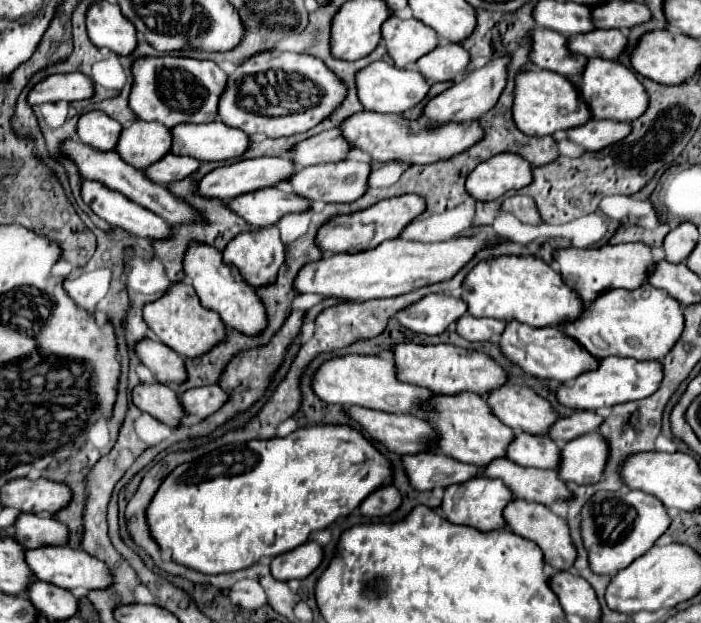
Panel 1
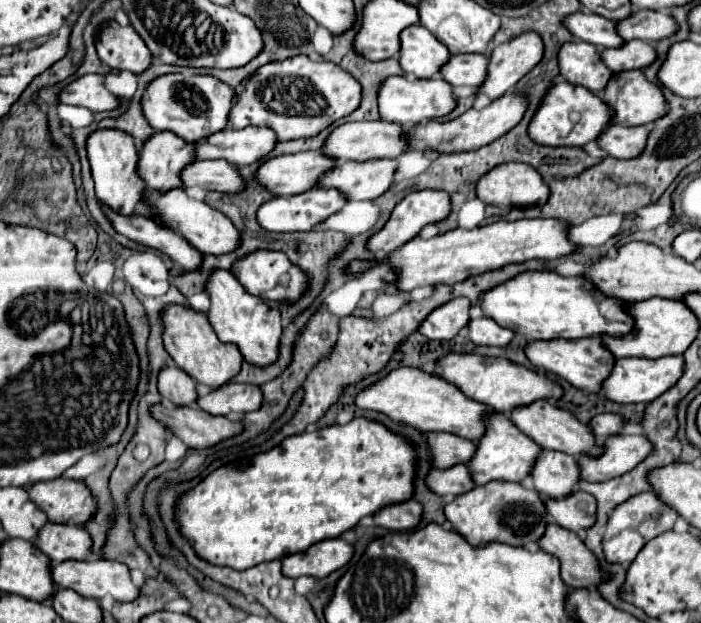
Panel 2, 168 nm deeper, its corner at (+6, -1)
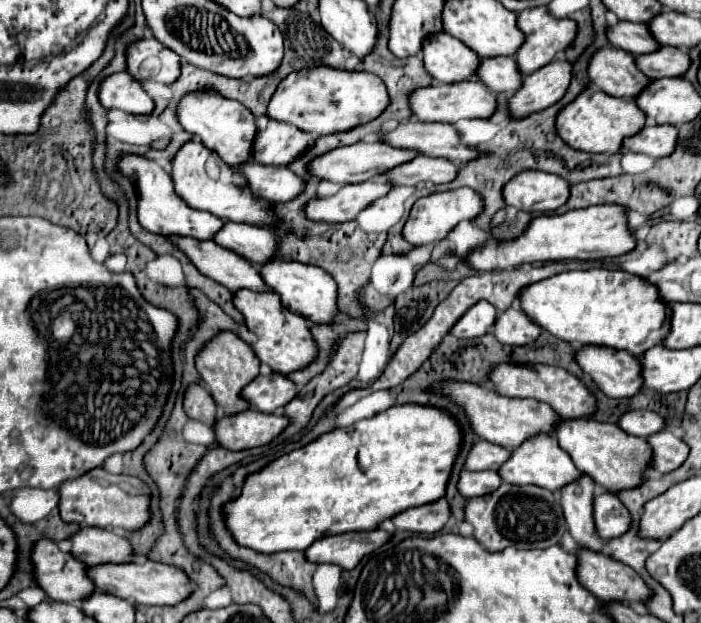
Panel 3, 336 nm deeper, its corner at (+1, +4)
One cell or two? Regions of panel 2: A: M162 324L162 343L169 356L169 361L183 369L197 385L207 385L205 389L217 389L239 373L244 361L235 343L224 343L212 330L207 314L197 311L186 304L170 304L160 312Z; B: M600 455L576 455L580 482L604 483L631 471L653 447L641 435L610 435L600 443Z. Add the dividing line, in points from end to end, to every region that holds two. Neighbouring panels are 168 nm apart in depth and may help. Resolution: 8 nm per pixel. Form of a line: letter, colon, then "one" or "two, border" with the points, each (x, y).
A: one
B: one

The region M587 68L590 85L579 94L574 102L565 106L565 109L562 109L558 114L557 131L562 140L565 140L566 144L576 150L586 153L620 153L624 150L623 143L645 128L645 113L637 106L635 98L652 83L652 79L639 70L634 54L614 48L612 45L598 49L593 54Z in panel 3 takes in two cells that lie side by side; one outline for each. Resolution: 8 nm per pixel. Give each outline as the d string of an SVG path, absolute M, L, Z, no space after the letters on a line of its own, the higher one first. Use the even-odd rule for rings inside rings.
M612 45L598 49L587 68L590 84L610 96L635 99L652 83L639 70L634 54Z
M588 85L572 102L562 109L557 117L557 131L570 147L586 153L617 154L623 151L623 143L645 128L645 113L635 99L610 96Z

